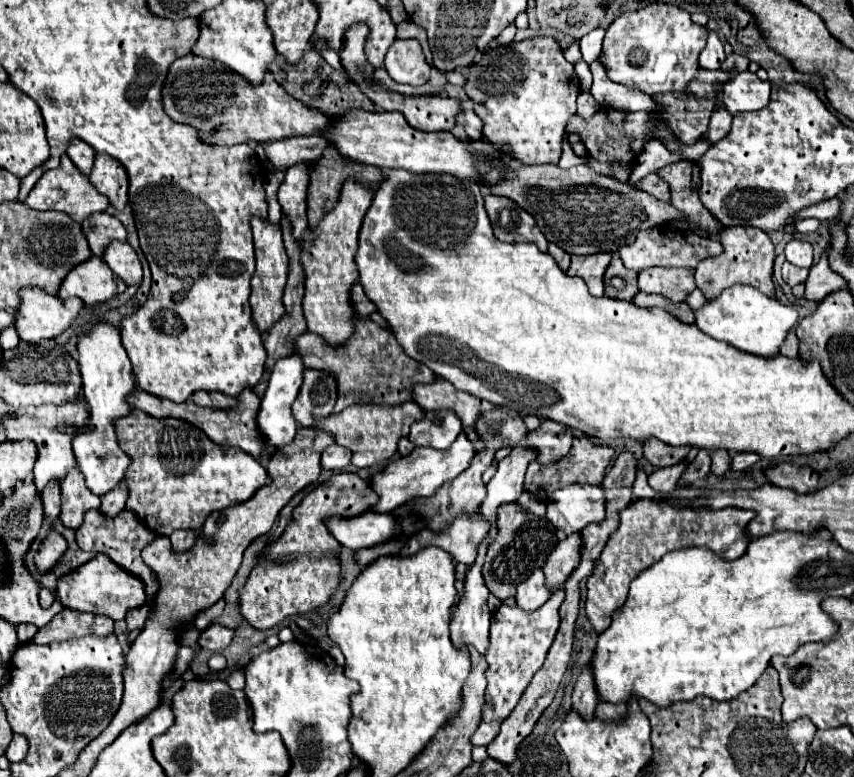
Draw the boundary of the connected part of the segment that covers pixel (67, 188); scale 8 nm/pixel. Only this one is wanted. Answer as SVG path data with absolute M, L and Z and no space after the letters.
M62 155L62 161L60 161L60 167L54 169L54 171L46 171L38 183L34 185L34 189L30 191L30 195L24 199L24 203L32 209L40 209L40 211L46 211L46 209L54 209L54 211L64 211L68 213L70 217L74 217L74 221L82 223L88 215L96 213L96 211L106 211L108 209L108 201L106 197L102 197L88 181L88 177L84 177L76 167L74 163L70 161L68 155Z

